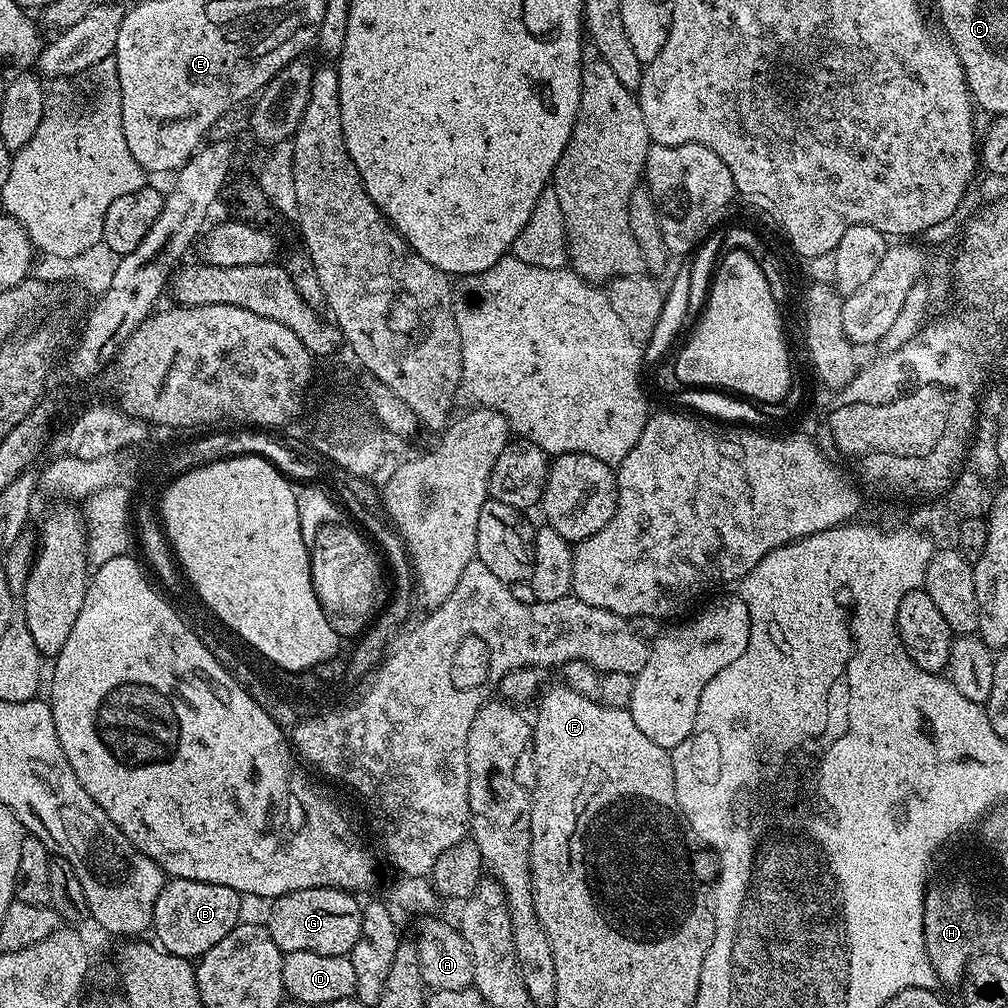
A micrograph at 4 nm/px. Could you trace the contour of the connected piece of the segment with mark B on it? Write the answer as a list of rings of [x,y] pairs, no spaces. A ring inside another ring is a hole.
[[[169,879],[162,894],[158,894],[158,902],[154,902],[151,931],[156,932],[155,943],[175,956],[204,956],[210,946],[222,942],[222,938],[226,938],[226,934],[230,934],[230,930],[241,923],[240,900],[242,901],[241,893],[230,886],[197,880]]]

